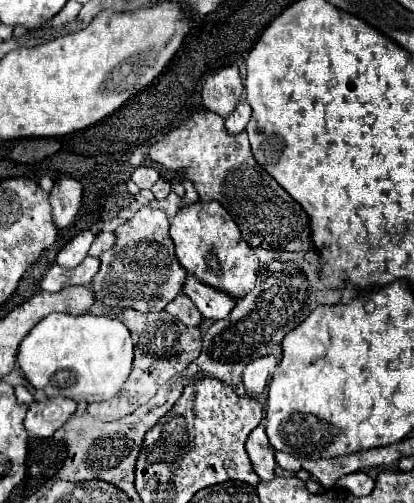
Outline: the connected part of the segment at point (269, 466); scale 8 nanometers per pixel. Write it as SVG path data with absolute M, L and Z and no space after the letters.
M263 423L259 427L255 427L255 431L247 437L247 455L253 463L255 473L263 481L271 481L275 477L275 473L273 473L275 471L275 451L267 439Z

